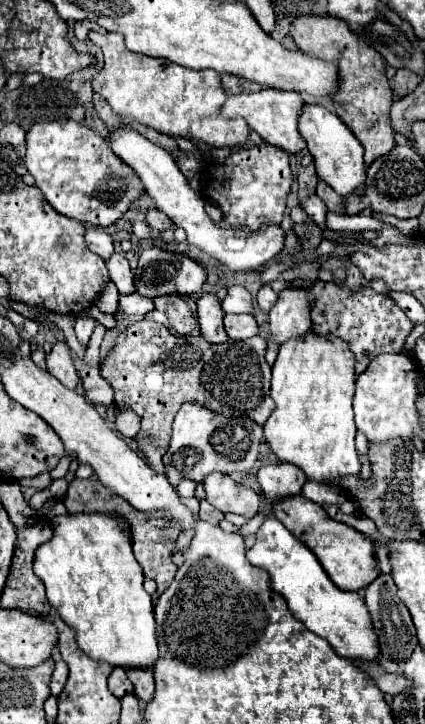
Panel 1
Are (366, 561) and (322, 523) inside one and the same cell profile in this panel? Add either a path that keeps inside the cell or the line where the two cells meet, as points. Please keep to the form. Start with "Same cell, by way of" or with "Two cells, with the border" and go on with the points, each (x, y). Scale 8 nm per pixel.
Same cell, by way of (344, 540)

